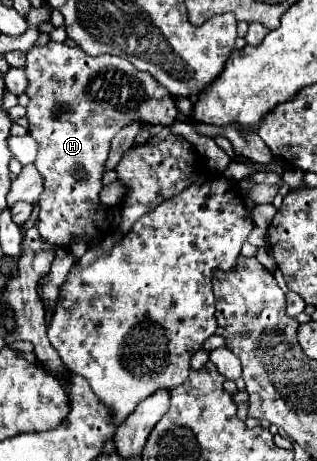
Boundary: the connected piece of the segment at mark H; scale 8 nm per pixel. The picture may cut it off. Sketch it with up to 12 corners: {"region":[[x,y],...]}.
{"region":[[27,51],[37,227],[105,237],[109,145],[175,97],[115,55]]}

